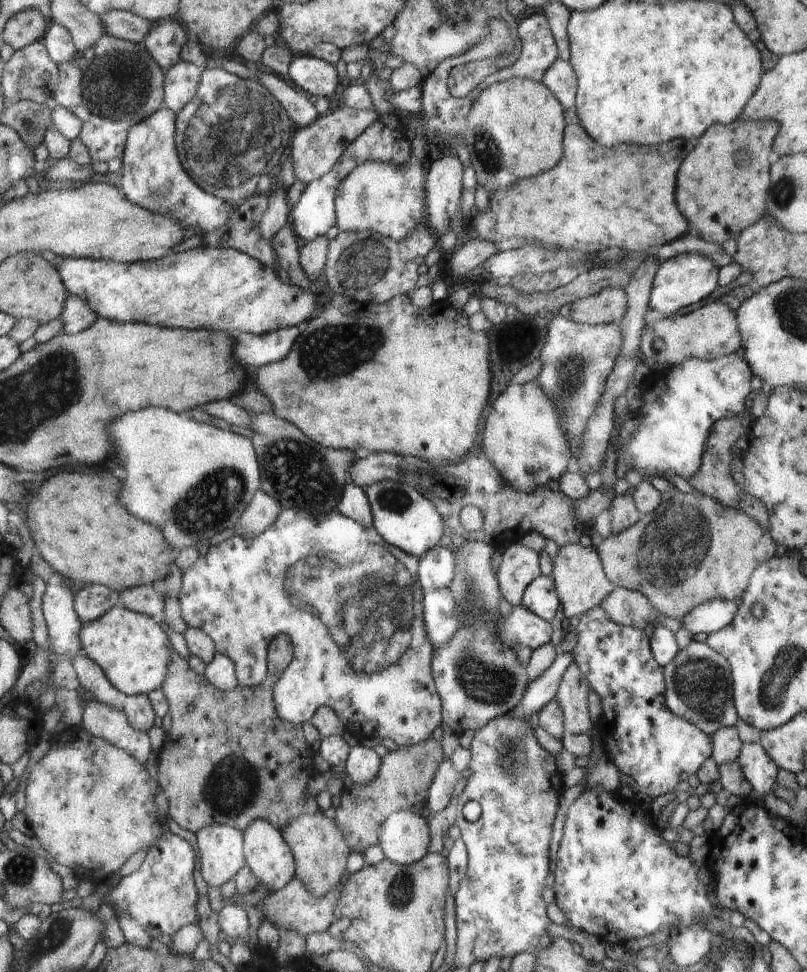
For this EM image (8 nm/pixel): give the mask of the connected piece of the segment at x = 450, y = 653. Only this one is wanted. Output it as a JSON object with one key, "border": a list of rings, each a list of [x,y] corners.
{"border":[[[464,541],[459,548],[455,548],[455,573],[449,588],[454,592],[458,606],[461,608],[464,626],[456,632],[446,646],[438,647],[432,656],[433,679],[442,697],[444,705],[443,726],[451,728],[459,737],[465,730],[480,731],[492,720],[512,712],[521,700],[524,699],[526,687],[529,686],[528,668],[518,659],[516,652],[506,646],[499,637],[497,621],[502,618],[498,612],[500,589],[497,576],[492,572],[492,556],[494,545],[482,541]]]}

